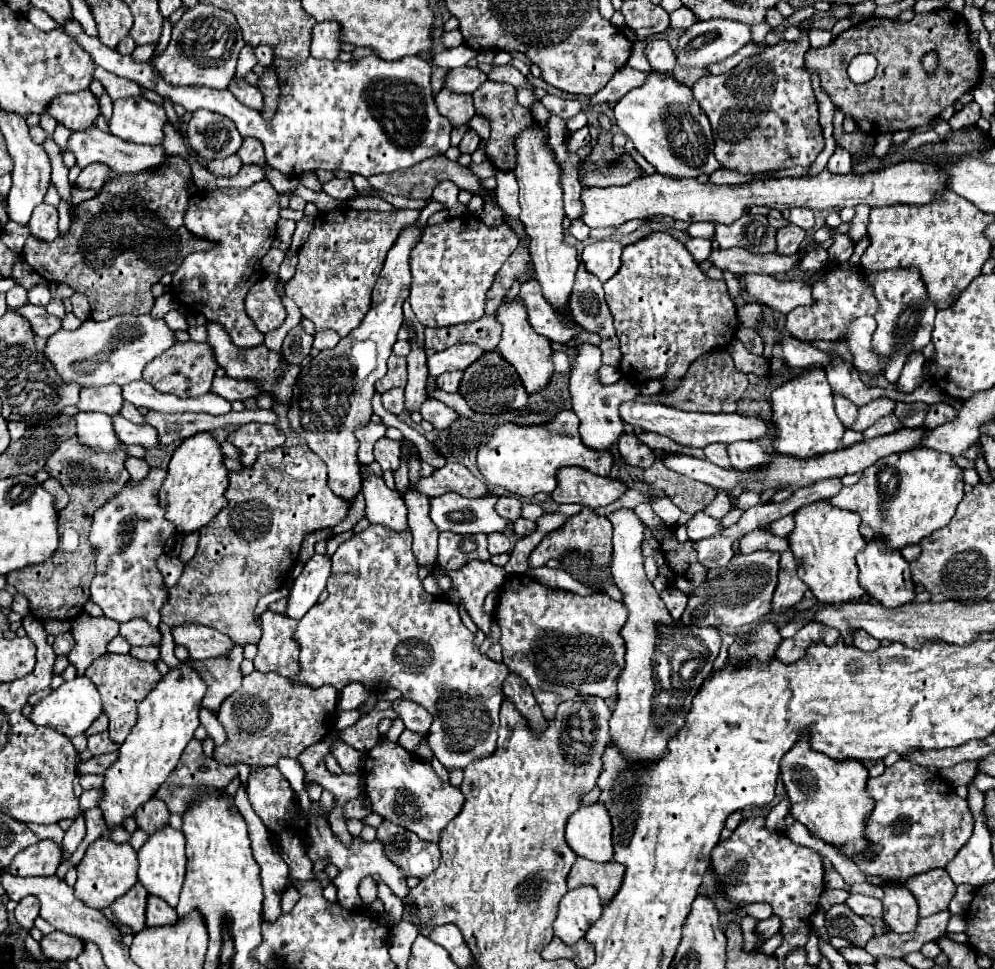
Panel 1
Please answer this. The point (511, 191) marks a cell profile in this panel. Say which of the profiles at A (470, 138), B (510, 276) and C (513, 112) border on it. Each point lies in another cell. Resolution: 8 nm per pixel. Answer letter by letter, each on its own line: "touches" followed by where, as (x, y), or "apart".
A: apart
B: touches (510, 216)
C: touches (504, 170)

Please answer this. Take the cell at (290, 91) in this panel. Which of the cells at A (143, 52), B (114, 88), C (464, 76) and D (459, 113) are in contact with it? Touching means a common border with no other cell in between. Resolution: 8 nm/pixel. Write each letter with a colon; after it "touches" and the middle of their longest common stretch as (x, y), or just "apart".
A: touches (139, 62)
B: touches (118, 76)
C: touches (457, 67)
D: touches (441, 113)

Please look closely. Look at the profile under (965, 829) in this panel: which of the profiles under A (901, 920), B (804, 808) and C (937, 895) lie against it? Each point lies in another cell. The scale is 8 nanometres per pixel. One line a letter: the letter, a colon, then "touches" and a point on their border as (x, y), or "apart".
A: touches (895, 882)
B: touches (866, 826)
C: touches (923, 872)

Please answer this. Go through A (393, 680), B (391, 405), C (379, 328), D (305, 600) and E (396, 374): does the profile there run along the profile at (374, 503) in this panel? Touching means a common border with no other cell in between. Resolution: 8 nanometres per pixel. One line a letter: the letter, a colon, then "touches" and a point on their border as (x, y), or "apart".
A: touches (390, 527)
B: apart
C: touches (360, 476)
D: apart
E: apart

